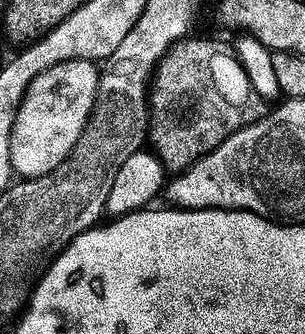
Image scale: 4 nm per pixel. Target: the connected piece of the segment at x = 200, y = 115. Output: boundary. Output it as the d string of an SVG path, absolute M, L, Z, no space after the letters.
M185 40L177 43L167 55L160 61L159 66L155 70L154 81L151 83L150 101L151 109L154 113L151 115L151 131L150 131L150 146L153 146L155 157L160 159L160 163L164 165L165 171L171 172L173 175L182 174L185 170L189 170L191 166L213 150L224 143L232 134L236 134L239 130L244 129L247 124L251 124L265 113L266 103L263 98L259 98L254 92L254 88L250 84L250 80L246 76L246 72L242 68L239 58L231 49L228 50L220 42L192 42L193 40Z

